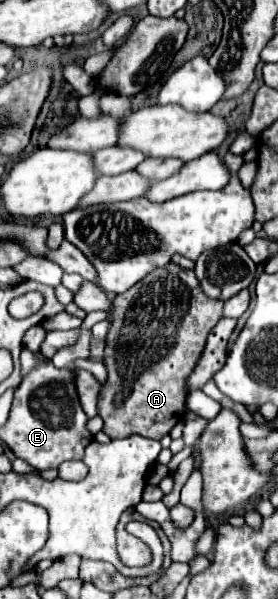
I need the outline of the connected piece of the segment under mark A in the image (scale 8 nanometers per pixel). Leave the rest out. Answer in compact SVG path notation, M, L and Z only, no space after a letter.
M174 263L154 271L150 277L136 283L114 299L114 323L106 337L104 365L108 367L108 383L102 387L98 401L98 415L104 419L104 433L110 439L124 439L128 435L142 435L148 439L162 439L180 421L184 411L184 381L194 369L210 329L222 317L222 301L212 301L202 293L194 269L182 269Z

